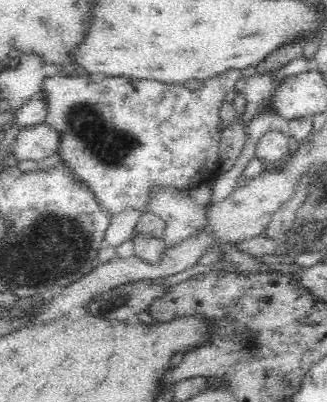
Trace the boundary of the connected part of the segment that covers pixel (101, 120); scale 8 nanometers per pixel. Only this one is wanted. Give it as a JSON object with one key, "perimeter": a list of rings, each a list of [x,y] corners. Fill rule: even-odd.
{"perimeter":[[[239,69],[225,71],[203,81],[202,87],[195,91],[190,91],[181,84],[162,83],[152,79],[130,79],[129,77],[91,76],[88,74],[78,76],[46,76],[42,84],[41,91],[44,92],[44,100],[48,102],[48,113],[43,123],[50,128],[60,132],[60,149],[58,156],[62,159],[62,165],[68,166],[72,170],[73,176],[83,183],[96,196],[99,206],[106,212],[114,216],[124,209],[137,209],[148,212],[148,201],[152,197],[152,191],[156,187],[171,187],[171,189],[189,189],[192,186],[210,181],[219,171],[219,143],[222,129],[220,129],[220,108],[224,102],[227,91],[234,91],[236,82],[243,80],[243,75]]]}

